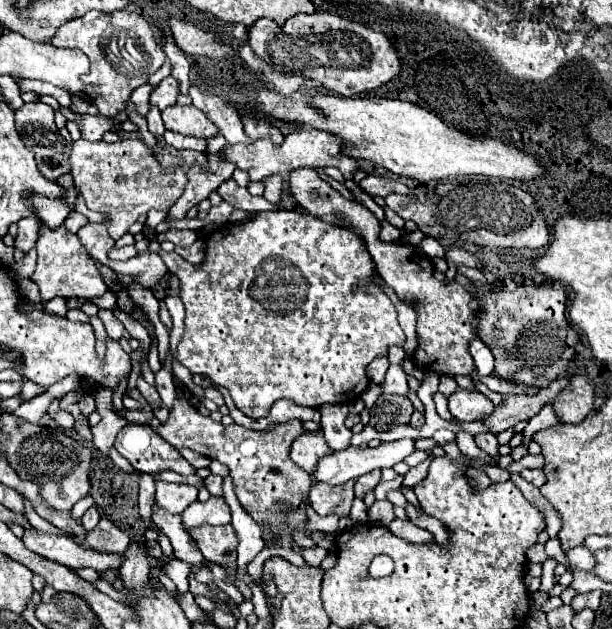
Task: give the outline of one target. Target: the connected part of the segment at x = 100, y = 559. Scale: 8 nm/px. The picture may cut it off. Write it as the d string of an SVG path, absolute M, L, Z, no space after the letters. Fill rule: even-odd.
M25 530L23 542L29 550L45 556L47 560L59 562L73 570L93 568L97 572L117 570L123 564L123 554L103 554L91 548L83 548L67 536L55 536L45 532L29 532Z

